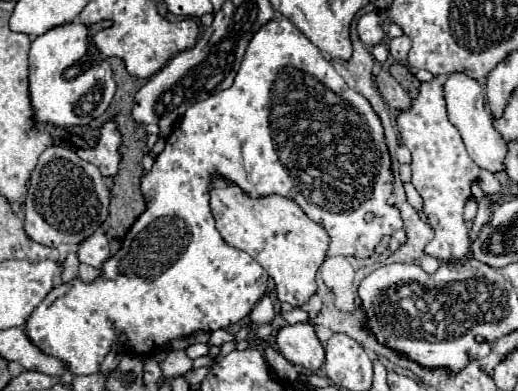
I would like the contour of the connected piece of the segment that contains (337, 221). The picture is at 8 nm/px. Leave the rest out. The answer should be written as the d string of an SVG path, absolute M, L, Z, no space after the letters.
M283 17L281 21L269 21L265 27L261 27L255 37L251 39L247 51L245 51L245 57L243 57L243 63L235 75L235 83L227 89L227 91L221 91L193 107L187 109L185 117L181 119L181 123L177 125L174 131L167 137L167 145L165 149L157 155L153 167L149 171L143 173L141 177L141 193L145 197L145 211L141 213L141 217L137 217L137 221L129 227L129 233L125 233L125 237L121 239L121 247L117 251L117 255L111 255L107 261L103 261L101 265L101 275L91 281L89 285L81 279L77 281L69 281L69 283L61 283L57 287L51 289L51 293L41 301L41 305L31 313L31 317L27 319L27 335L29 339L41 347L45 353L51 353L51 355L57 355L61 357L69 371L73 375L93 375L99 371L99 365L101 361L105 359L105 355L115 347L115 345L123 345L123 351L131 353L131 355L145 355L149 357L151 353L155 351L161 351L161 349L167 349L169 343L173 339L179 339L179 337L189 337L193 335L195 331L215 331L215 329L227 329L229 325L241 321L243 317L247 317L253 309L253 305L265 295L267 291L267 271L244 251L237 251L237 249L230 247L222 240L219 231L215 229L215 223L213 223L213 215L211 215L211 209L209 209L209 177L213 173L221 173L223 177L235 181L247 195L251 197L265 197L265 195L283 195L283 197L289 197L293 199L309 219L313 219L315 223L323 225L323 229L327 231L331 243L329 243L329 249L327 249L327 257L335 257L335 255L345 255L345 257L357 257L357 259L365 259L365 257L371 257L377 243L381 241L381 237L385 235L391 235L395 233L399 227L403 227L403 221L401 221L401 213L395 205L389 205L387 199L391 197L393 193L393 171L391 171L391 159L389 159L389 151L387 151L387 145L385 145L385 135L383 135L383 125L381 125L381 119L377 117L377 113L371 109L369 101L357 93L355 89L351 89L341 75L337 75L337 71L333 69L331 61L327 61L321 51L287 19Z

